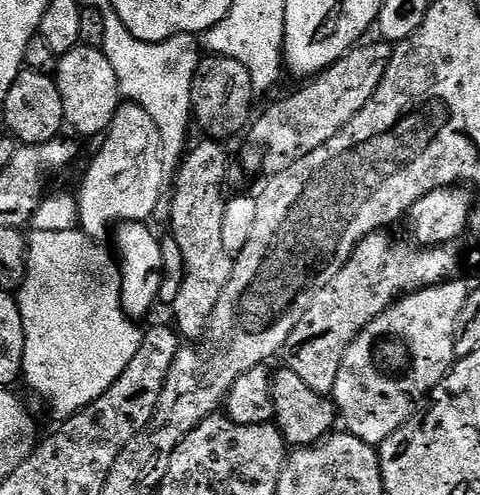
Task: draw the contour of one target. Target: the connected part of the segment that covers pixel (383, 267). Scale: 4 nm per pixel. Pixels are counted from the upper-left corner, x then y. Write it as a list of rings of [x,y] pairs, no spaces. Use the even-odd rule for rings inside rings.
[[[382,230],[364,236],[353,251],[353,257],[343,266],[343,270],[339,270],[339,274],[335,274],[335,278],[331,278],[331,282],[327,282],[327,286],[323,286],[323,290],[319,290],[315,298],[311,298],[303,318],[299,318],[295,330],[291,330],[291,338],[287,338],[283,349],[284,367],[295,370],[295,374],[303,378],[303,382],[307,382],[307,386],[311,386],[311,390],[315,390],[320,396],[329,396],[332,393],[347,346],[351,346],[351,342],[371,321],[379,318],[379,314],[386,312],[403,294],[443,284],[460,273],[457,271],[461,268],[461,260],[457,257],[456,247],[414,246],[408,239],[396,240],[390,232],[392,231]]]

